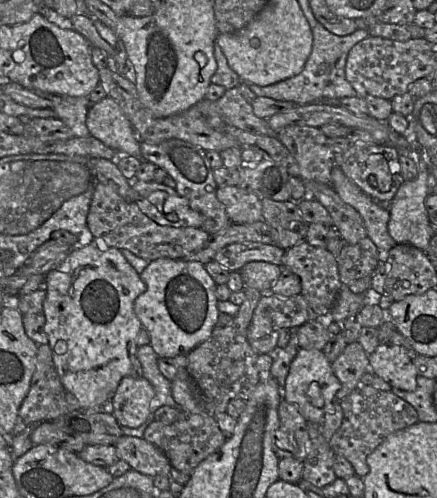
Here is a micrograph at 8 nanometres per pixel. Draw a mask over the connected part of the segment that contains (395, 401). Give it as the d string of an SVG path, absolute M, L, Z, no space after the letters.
M359 385L340 400L343 420L329 444L336 455L346 458L353 466L355 475L364 477L369 472L367 456L390 434L419 422L416 409L391 391L382 391L371 385Z

